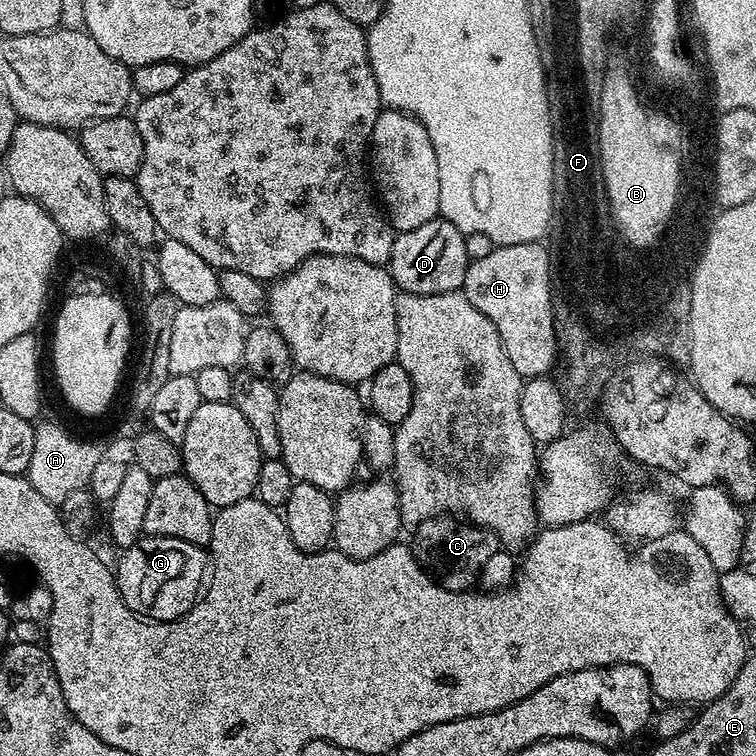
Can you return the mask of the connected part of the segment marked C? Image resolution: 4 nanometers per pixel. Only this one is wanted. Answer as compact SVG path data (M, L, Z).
M455 506L454 514L456 515L456 520L452 516L440 516L444 514L429 514L423 517L415 525L416 537L410 540L410 547L415 552L416 558L421 565L430 566L435 579L439 580L448 592L467 592L477 583L483 564L496 552L492 549L492 544L499 547L502 544L508 544L508 541L504 540L504 537L492 525L485 525L483 520L473 518L471 516L472 512L469 512L464 507Z

